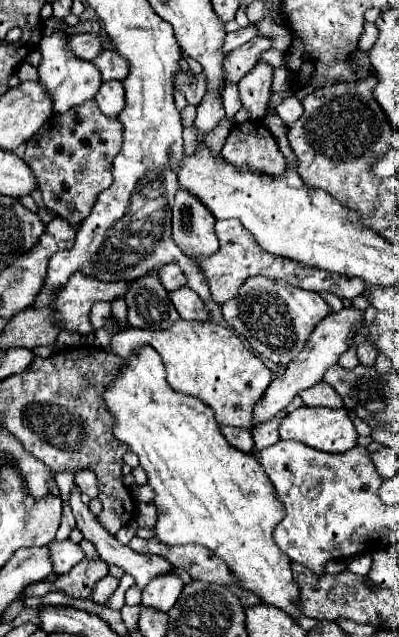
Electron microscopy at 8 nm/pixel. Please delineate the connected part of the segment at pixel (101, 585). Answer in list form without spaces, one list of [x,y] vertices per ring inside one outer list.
[[[107,575],[107,577],[103,577],[101,581],[95,583],[89,599],[95,601],[95,603],[105,603],[105,601],[111,597],[111,593],[117,589],[117,585],[119,585],[119,581],[117,581],[115,577]]]

